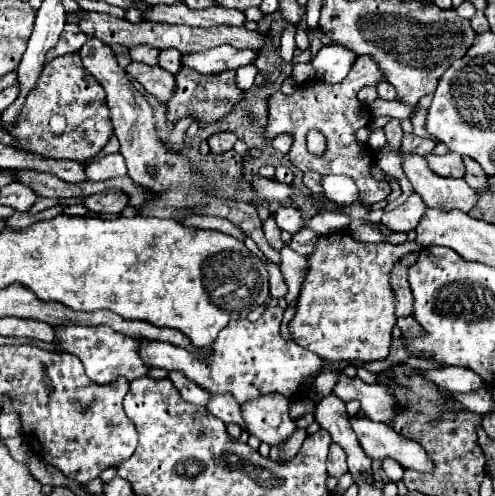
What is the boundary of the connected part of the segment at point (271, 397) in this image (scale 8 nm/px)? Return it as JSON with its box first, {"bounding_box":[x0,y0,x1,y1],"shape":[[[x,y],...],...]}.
{"bounding_box":[240,394,296,446],"shape":[[[262,394],[262,398],[254,398],[254,402],[240,406],[248,434],[254,434],[258,440],[270,446],[280,444],[296,430],[288,408],[290,400],[282,398],[282,394]]]}

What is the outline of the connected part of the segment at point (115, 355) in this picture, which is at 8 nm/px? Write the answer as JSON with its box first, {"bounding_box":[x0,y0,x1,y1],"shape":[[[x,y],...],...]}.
{"bounding_box":[58,326,148,384],"shape":[[[60,326],[58,342],[64,352],[70,352],[82,360],[86,368],[86,376],[92,382],[108,384],[108,382],[114,382],[118,376],[126,376],[132,382],[148,374],[148,366],[142,362],[138,354],[140,340],[118,334],[108,326]]]}

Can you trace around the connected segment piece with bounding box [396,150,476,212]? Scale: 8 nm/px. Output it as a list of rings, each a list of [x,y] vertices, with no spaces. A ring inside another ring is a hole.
[[[396,152],[402,162],[402,170],[408,176],[414,192],[422,196],[426,206],[436,210],[462,210],[470,212],[476,204],[476,190],[472,190],[462,178],[444,178],[434,174],[426,160],[418,154]]]

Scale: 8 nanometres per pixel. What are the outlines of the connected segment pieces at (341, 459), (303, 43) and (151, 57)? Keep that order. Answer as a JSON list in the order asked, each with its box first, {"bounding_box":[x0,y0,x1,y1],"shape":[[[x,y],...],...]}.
[{"bounding_box":[326,442,348,478],"shape":[[[336,442],[330,444],[330,454],[328,454],[326,466],[328,466],[328,474],[336,476],[336,478],[340,478],[348,470],[348,466],[346,466],[346,452]]]},{"bounding_box":[296,13,310,50],"shape":[[[306,13],[303,15],[300,22],[298,22],[298,32],[296,32],[296,46],[300,50],[306,50],[310,46],[308,38],[306,38]]]},{"bounding_box":[130,46,158,64],"shape":[[[136,46],[136,48],[130,48],[130,56],[132,60],[140,60],[144,64],[158,64],[158,50],[152,48],[152,46]]]}]

